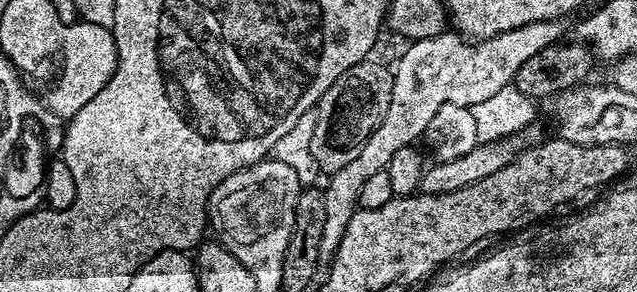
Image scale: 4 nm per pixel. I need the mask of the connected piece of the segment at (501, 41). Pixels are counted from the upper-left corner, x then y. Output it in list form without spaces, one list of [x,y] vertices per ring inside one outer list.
[[[558,20],[533,22],[475,42],[454,32],[443,32],[419,42],[411,41],[398,67],[393,67],[392,104],[388,104],[384,120],[376,132],[368,136],[368,144],[360,148],[356,160],[340,168],[340,172],[329,175],[327,182],[330,183],[324,186],[324,236],[320,239],[319,263],[329,263],[336,248],[340,248],[344,228],[348,228],[348,220],[352,220],[355,210],[359,209],[360,187],[376,176],[376,172],[384,170],[400,148],[414,146],[417,138],[419,141],[425,135],[428,120],[436,116],[439,108],[444,104],[472,107],[511,85],[524,60],[536,56],[536,52],[554,45],[563,37],[562,24]]]

